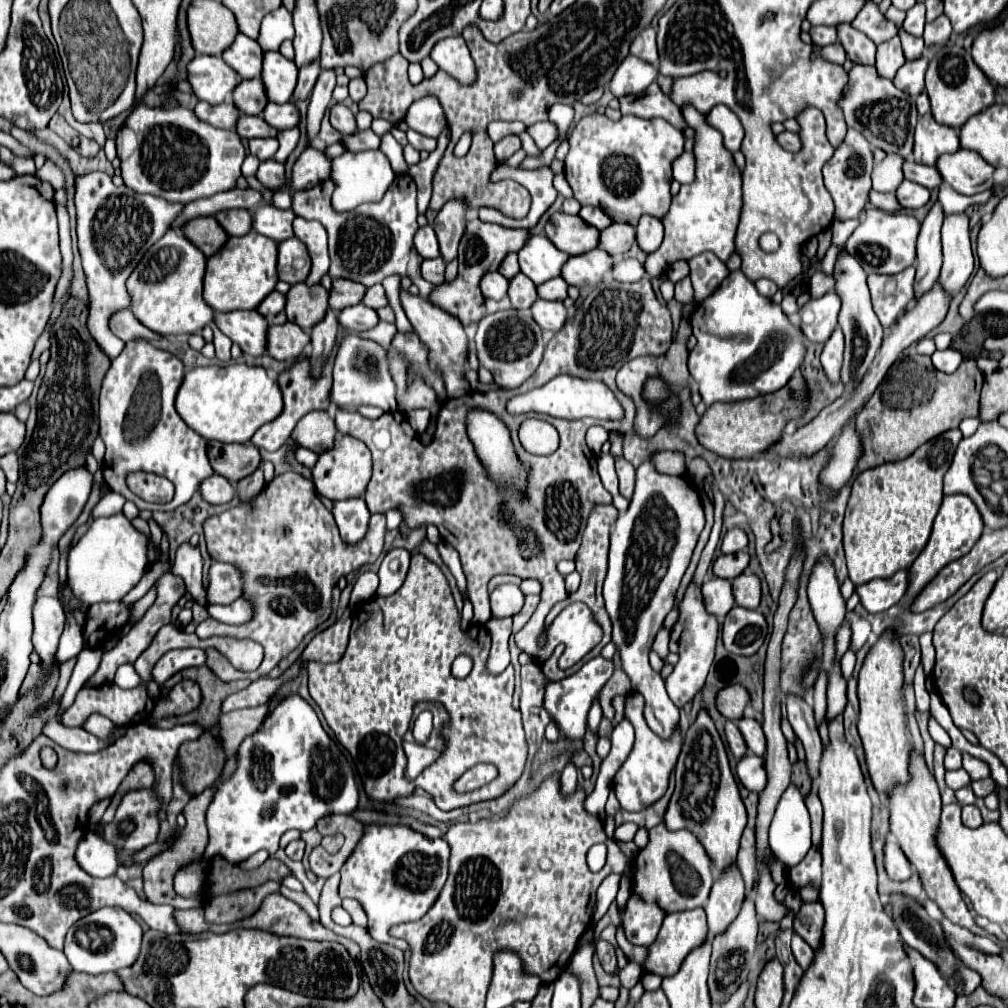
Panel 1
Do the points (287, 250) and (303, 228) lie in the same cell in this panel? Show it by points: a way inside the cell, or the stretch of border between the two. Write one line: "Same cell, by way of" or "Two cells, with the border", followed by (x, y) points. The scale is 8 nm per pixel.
Two cells, with the border (295, 236), (298, 239), (300, 239), (302, 243), (306, 244), (306, 247), (308, 248), (308, 253), (310, 254), (312, 260), (312, 268), (305, 283)

